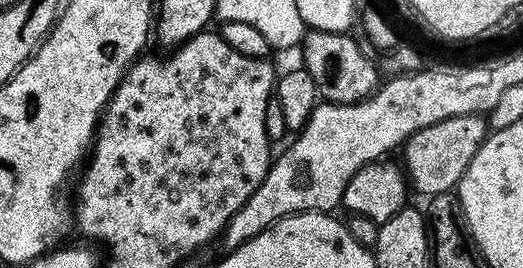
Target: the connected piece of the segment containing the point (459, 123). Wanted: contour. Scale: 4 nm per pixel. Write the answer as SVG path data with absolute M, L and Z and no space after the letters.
M462 114L454 118L446 118L442 122L434 122L422 130L418 130L402 145L404 160L402 168L406 179L413 189L416 188L425 198L431 198L443 192L453 191L460 179L466 174L474 154L484 145L490 128L484 125L485 117L477 114Z

